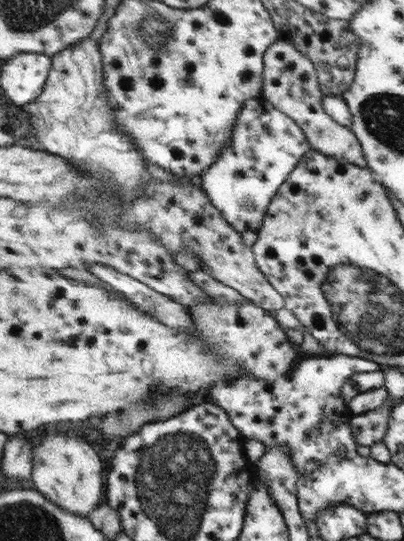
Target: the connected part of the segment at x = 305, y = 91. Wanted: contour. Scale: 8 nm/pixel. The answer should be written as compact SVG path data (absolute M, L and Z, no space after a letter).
M278 40L265 54L265 88L263 98L277 110L290 116L306 133L312 149L336 159L368 167L365 150L359 142L357 134L346 126L334 121L325 108L325 94L312 59L298 50L293 43Z

